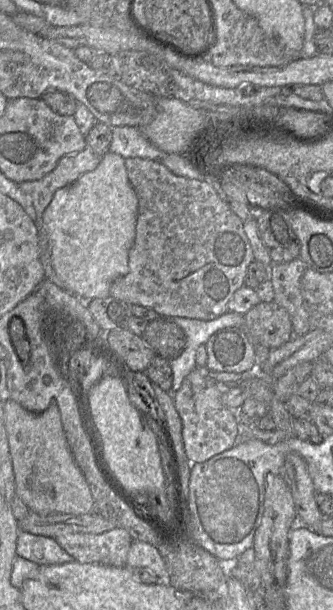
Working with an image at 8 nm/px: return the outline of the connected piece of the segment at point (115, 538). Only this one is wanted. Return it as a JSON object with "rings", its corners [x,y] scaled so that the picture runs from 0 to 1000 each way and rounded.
{"rings":[[[345,864],[303,875],[207,874],[171,879],[171,890],[237,923],[339,930],[381,928],[399,882],[381,869]]]}

